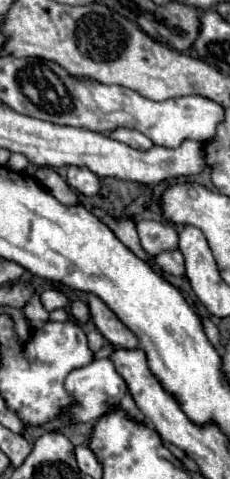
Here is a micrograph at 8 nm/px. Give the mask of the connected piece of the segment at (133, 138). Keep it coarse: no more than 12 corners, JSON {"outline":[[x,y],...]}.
{"outline":[[117,127],[109,137],[135,149],[151,149],[153,141],[137,129]]}

